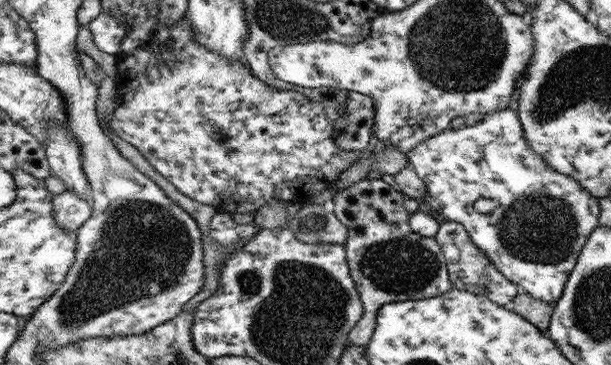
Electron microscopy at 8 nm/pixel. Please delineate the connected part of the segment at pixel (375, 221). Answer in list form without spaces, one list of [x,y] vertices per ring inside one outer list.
[[[365,179],[351,184],[348,189],[334,195],[336,218],[348,228],[348,239],[344,243],[350,253],[350,269],[354,269],[354,280],[358,281],[358,294],[364,306],[362,321],[358,320],[354,333],[350,333],[350,344],[364,346],[373,339],[377,327],[377,313],[385,304],[410,300],[423,300],[442,296],[452,288],[481,294],[504,306],[520,293],[520,287],[500,272],[490,259],[474,245],[468,231],[460,222],[446,221],[440,225],[435,238],[423,237],[410,227],[409,214],[404,206],[406,195],[382,179]]]

